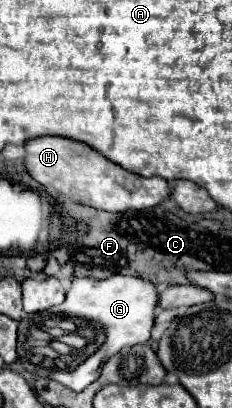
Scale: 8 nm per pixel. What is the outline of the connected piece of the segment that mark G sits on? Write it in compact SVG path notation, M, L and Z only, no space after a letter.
M114 275L114 277L108 277L104 281L76 277L72 281L72 287L66 293L66 301L62 305L58 305L56 309L50 309L50 313L100 323L104 333L106 333L106 341L96 349L96 353L86 357L86 361L80 363L76 369L50 369L44 365L42 367L40 365L26 365L26 367L32 367L32 373L36 373L40 377L54 379L54 381L70 387L72 391L82 391L86 385L90 385L92 381L96 381L100 377L102 365L112 355L120 353L120 349L124 349L124 347L146 343L150 339L150 329L154 325L156 305L158 305L158 293L150 281L144 281L144 279L138 279L132 275Z

